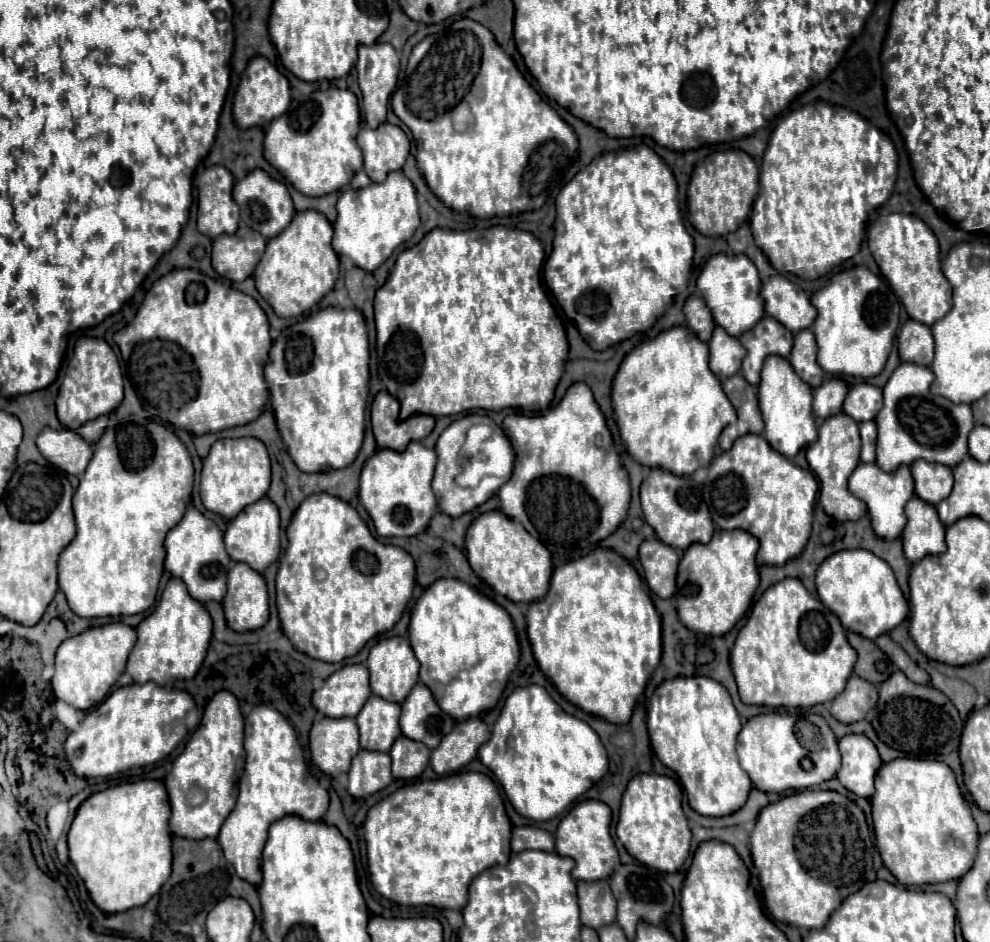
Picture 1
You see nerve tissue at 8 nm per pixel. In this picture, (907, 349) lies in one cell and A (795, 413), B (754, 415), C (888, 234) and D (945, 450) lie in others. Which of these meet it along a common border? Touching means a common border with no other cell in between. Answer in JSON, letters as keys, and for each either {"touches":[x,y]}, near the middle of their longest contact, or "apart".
{"A":"apart","B":"apart","C":{"touches":[920,321]},"D":{"touches":[915,363]}}

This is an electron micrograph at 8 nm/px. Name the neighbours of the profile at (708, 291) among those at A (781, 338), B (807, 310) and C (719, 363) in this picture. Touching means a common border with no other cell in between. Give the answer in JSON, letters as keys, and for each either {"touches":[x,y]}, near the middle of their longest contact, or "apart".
{"A":{"touches":[751,326]},"B":{"touches":[761,298]},"C":{"touches":[726,331]}}

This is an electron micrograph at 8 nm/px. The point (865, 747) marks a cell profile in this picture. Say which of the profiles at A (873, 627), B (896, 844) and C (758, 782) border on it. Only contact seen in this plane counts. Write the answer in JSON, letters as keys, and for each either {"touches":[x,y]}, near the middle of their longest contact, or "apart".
{"A":"apart","B":{"touches":[874,780]},"C":{"touches":[840,759]}}

